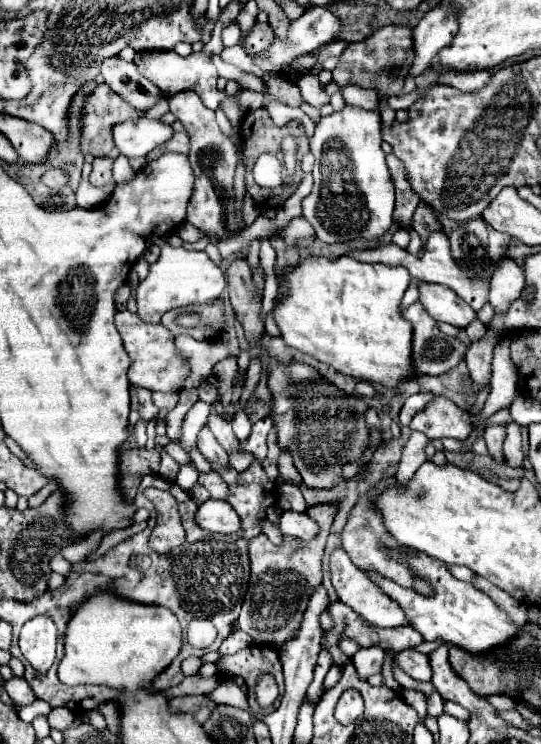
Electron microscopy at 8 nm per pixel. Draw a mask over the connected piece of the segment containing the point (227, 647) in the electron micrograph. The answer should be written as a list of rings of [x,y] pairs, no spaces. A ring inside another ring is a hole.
[[[234,628],[230,635],[223,641],[218,652],[220,655],[233,654],[251,646],[252,643],[253,640],[248,634],[243,633],[238,628]]]

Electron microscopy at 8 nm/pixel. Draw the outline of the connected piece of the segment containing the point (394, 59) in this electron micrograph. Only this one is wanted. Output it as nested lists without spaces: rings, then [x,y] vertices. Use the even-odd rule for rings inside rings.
[[[384,26],[374,30],[366,40],[354,42],[344,50],[334,70],[334,84],[346,88],[348,84],[358,88],[370,88],[384,96],[400,96],[406,78],[406,62],[410,62],[410,28]]]

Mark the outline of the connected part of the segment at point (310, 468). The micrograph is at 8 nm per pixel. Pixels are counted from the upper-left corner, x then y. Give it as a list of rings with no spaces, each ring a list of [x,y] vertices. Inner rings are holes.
[[[270,362],[270,378],[268,386],[272,392],[272,420],[278,430],[278,446],[284,450],[292,452],[294,466],[298,468],[302,480],[306,486],[318,486],[318,488],[328,488],[336,482],[342,480],[340,476],[340,466],[352,460],[358,460],[366,446],[368,446],[368,426],[364,422],[364,410],[368,408],[360,398],[348,396],[330,382],[326,382],[314,368],[306,364],[278,364]]]

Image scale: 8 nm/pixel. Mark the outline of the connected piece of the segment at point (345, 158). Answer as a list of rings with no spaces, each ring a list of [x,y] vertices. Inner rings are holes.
[[[346,104],[340,112],[324,116],[310,138],[310,150],[316,156],[314,188],[302,208],[316,236],[324,244],[382,236],[392,224],[394,182],[382,152],[380,108],[362,110]]]

